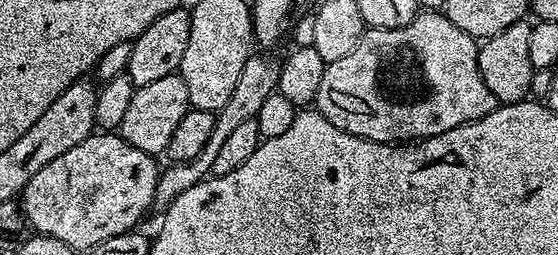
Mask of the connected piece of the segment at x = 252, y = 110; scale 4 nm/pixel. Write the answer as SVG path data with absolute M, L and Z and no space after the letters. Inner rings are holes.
M250 55L247 63L243 63L243 75L239 75L239 83L235 83L235 91L231 91L231 99L227 99L227 103L223 103L223 107L217 110L211 127L211 139L207 139L203 151L199 151L199 155L195 155L195 159L190 161L178 161L170 164L168 166L170 169L166 173L164 170L158 176L153 200L153 204L158 210L163 211L168 205L175 203L175 199L179 199L179 195L183 195L183 191L188 191L190 187L195 187L195 183L204 181L206 177L210 176L213 172L215 155L219 155L223 143L241 124L256 119L259 115L259 107L263 107L267 95L277 92L281 61L271 57L273 55L257 56Z

